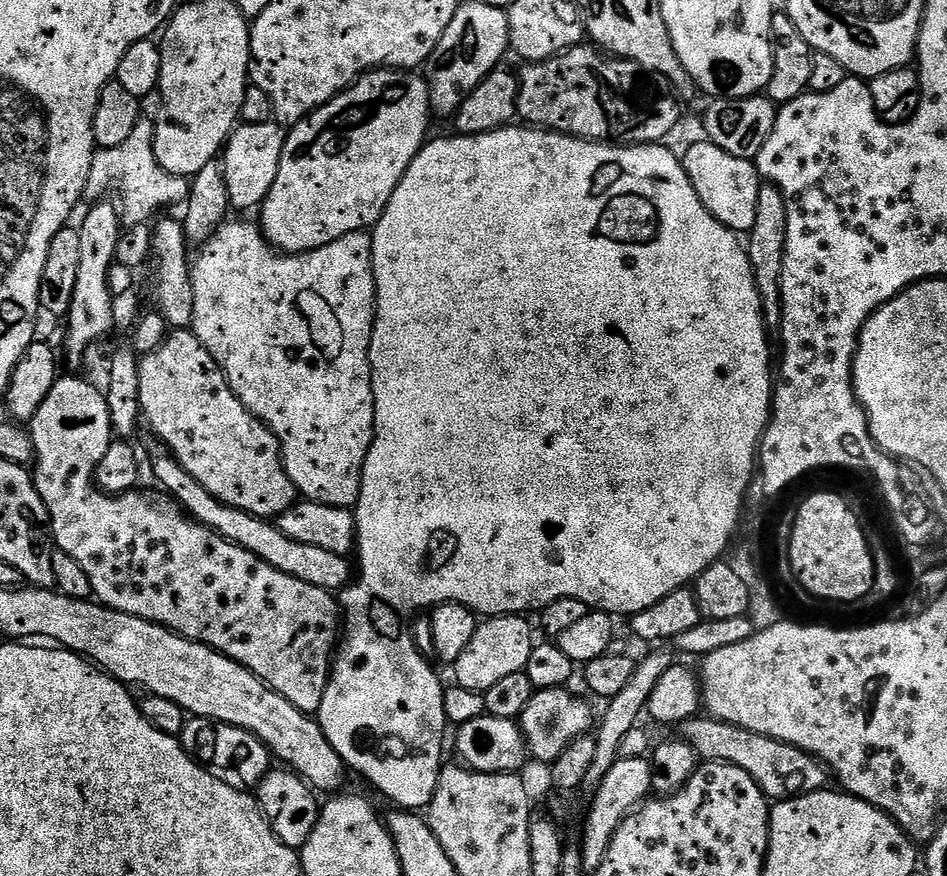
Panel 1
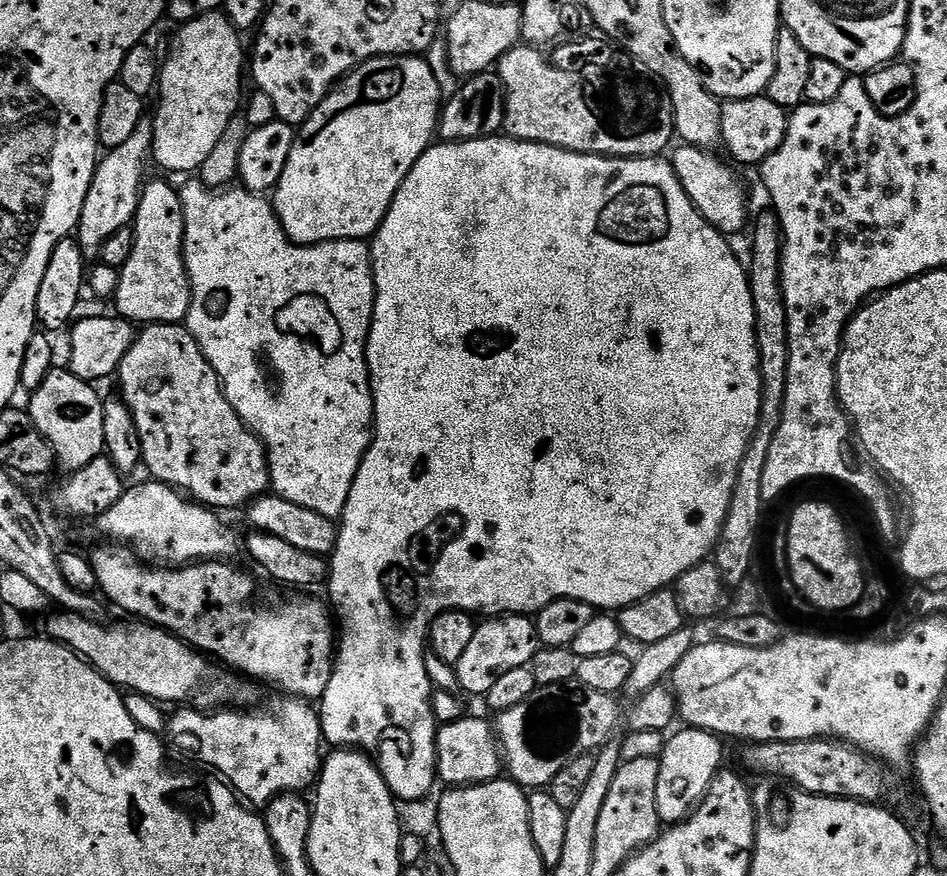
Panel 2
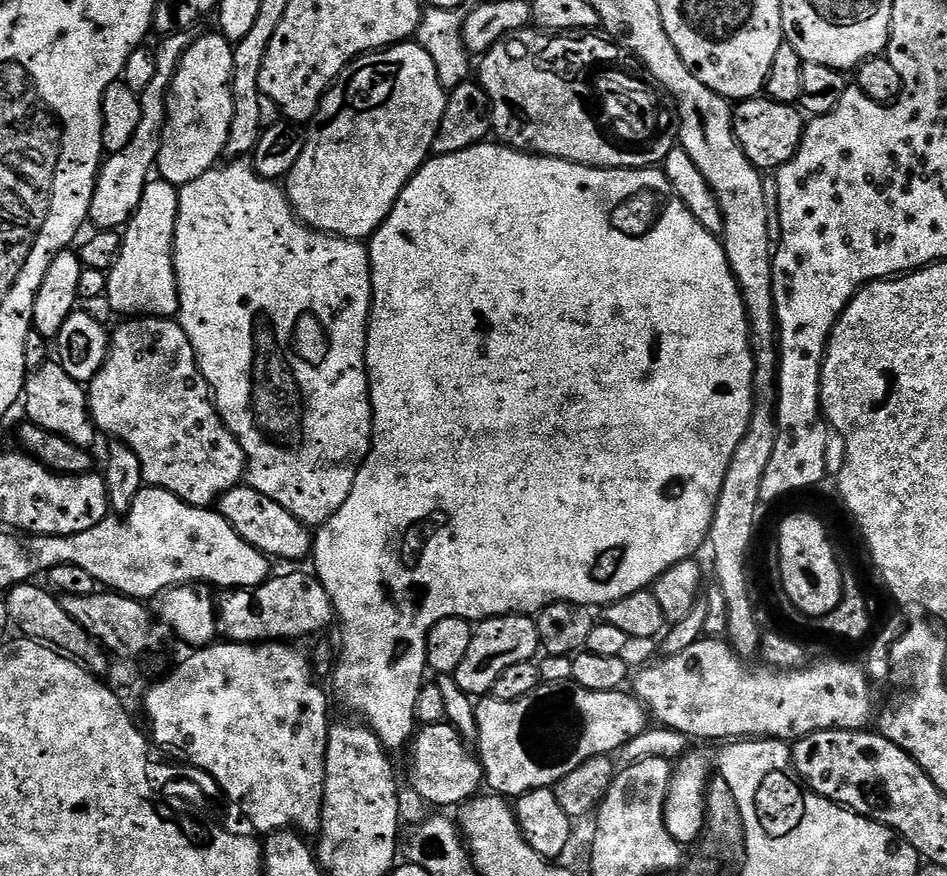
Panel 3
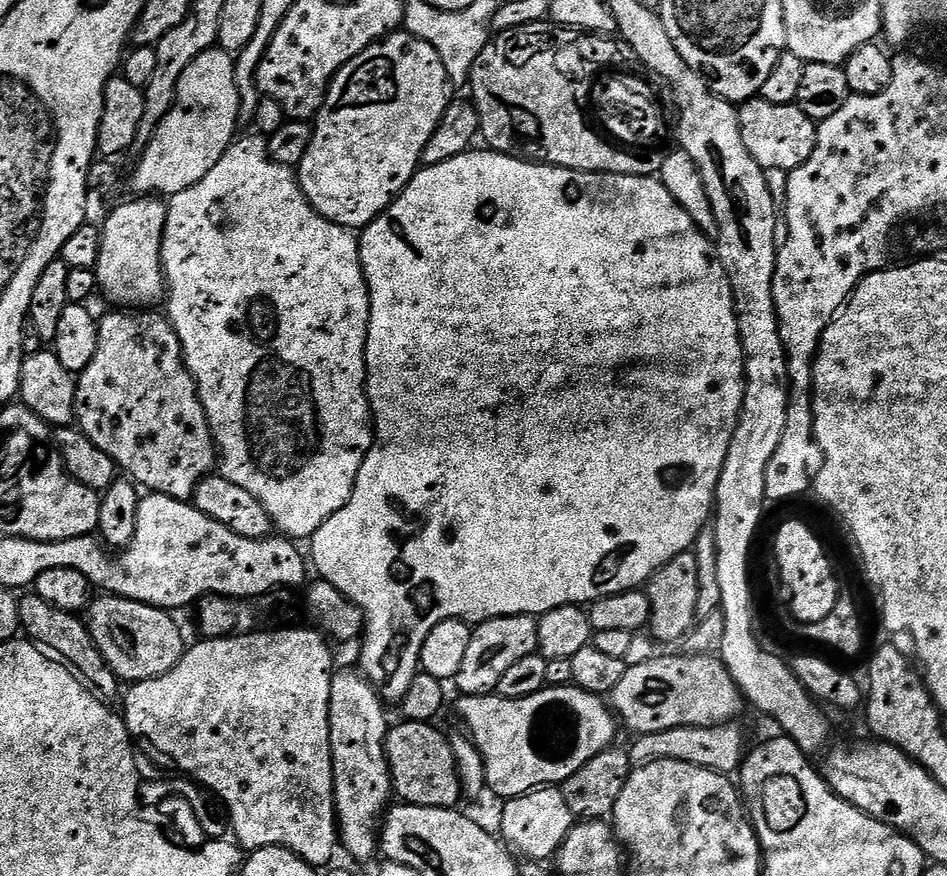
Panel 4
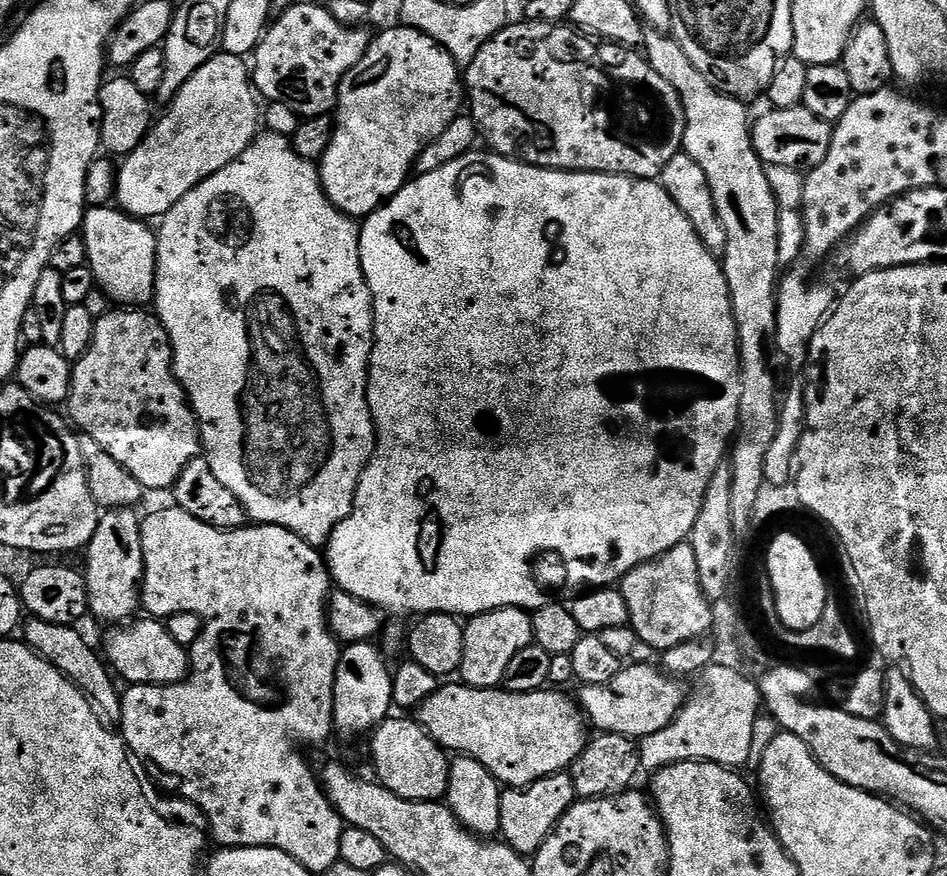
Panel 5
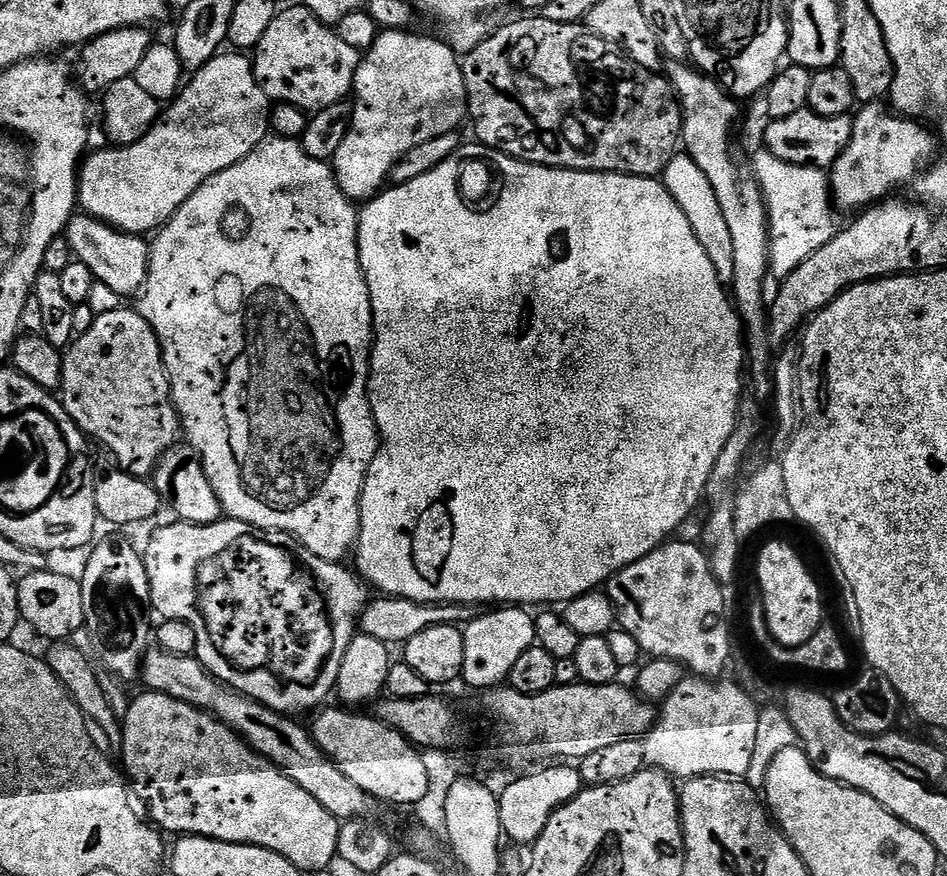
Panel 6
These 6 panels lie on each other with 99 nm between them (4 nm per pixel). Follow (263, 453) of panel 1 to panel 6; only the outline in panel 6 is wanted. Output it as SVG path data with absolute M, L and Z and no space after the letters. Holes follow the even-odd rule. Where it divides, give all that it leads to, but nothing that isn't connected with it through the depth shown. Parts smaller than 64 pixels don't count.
M117 306L99 313L85 333L77 335L63 353L64 365L60 379L59 395L64 409L85 436L105 444L112 453L111 459L125 472L141 478L151 477L156 463L181 439L180 416L172 404L172 391L164 356L160 353L160 340L156 331L142 318L135 307Z

